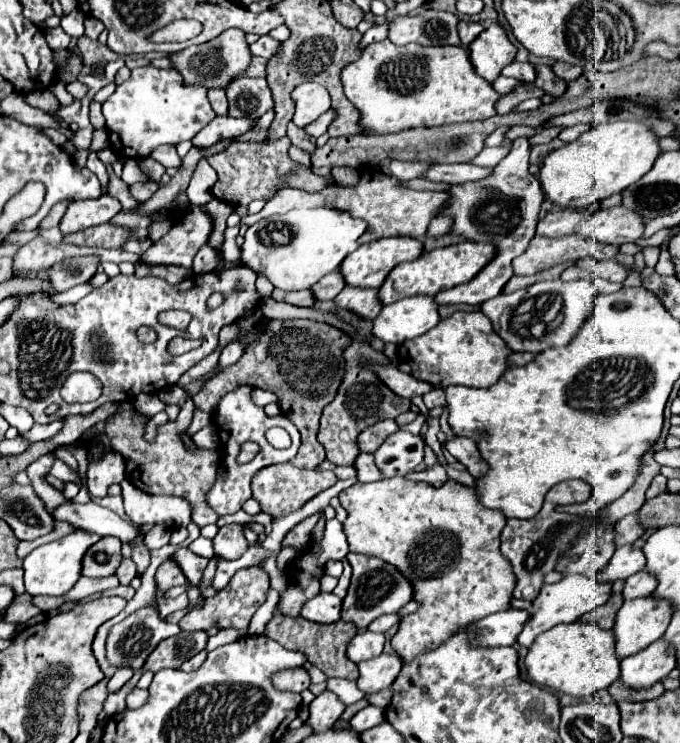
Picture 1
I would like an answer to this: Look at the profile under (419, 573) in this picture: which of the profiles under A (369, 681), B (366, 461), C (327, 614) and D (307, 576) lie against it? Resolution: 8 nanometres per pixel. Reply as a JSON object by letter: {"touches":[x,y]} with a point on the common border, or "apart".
{"A":{"touches":[400,655]},"B":{"touches":[369,482]},"C":"apart","D":{"touches":[345,536]}}

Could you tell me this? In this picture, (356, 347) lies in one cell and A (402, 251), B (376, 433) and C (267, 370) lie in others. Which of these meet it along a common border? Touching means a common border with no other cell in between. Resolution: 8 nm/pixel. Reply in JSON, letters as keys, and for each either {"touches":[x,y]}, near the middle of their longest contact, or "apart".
{"A":"apart","B":{"touches":[370,426]},"C":{"touches":[330,401]}}

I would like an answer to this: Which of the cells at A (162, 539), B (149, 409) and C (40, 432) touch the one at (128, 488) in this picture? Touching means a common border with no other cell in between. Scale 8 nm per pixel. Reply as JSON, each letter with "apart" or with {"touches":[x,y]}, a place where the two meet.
{"A":{"touches":[163,524]},"B":"apart","C":"apart"}

